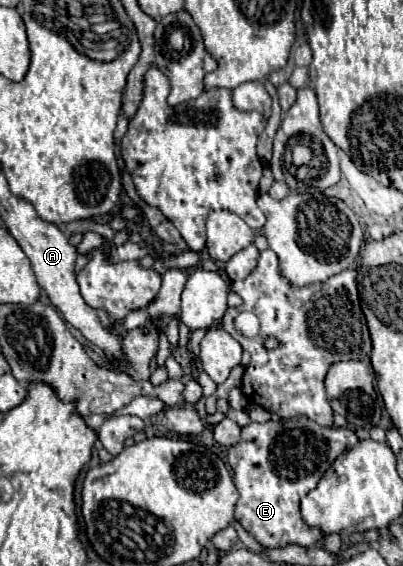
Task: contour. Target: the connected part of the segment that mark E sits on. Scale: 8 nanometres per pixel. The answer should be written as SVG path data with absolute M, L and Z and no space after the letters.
M296 416L264 424L252 422L242 428L240 438L238 446L228 448L228 464L234 470L234 484L240 494L236 520L266 548L288 544L304 548L318 546L322 532L304 524L300 516L300 498L320 482L346 446L358 442L356 432L350 428L322 428L306 416Z

